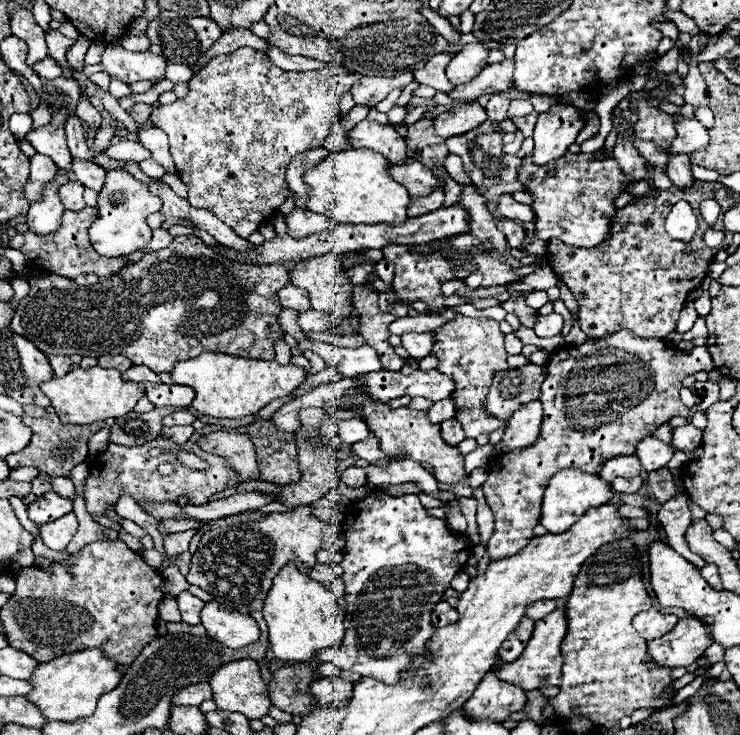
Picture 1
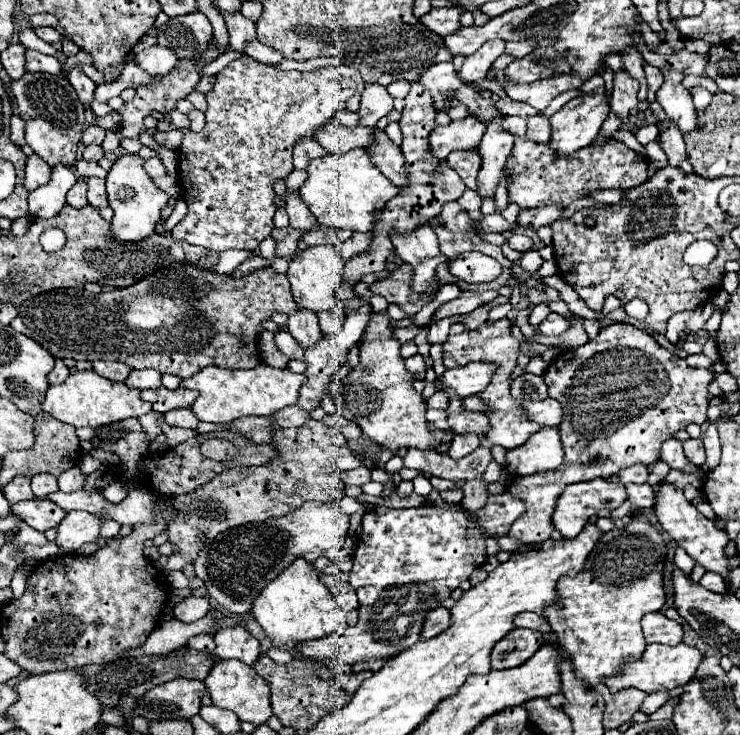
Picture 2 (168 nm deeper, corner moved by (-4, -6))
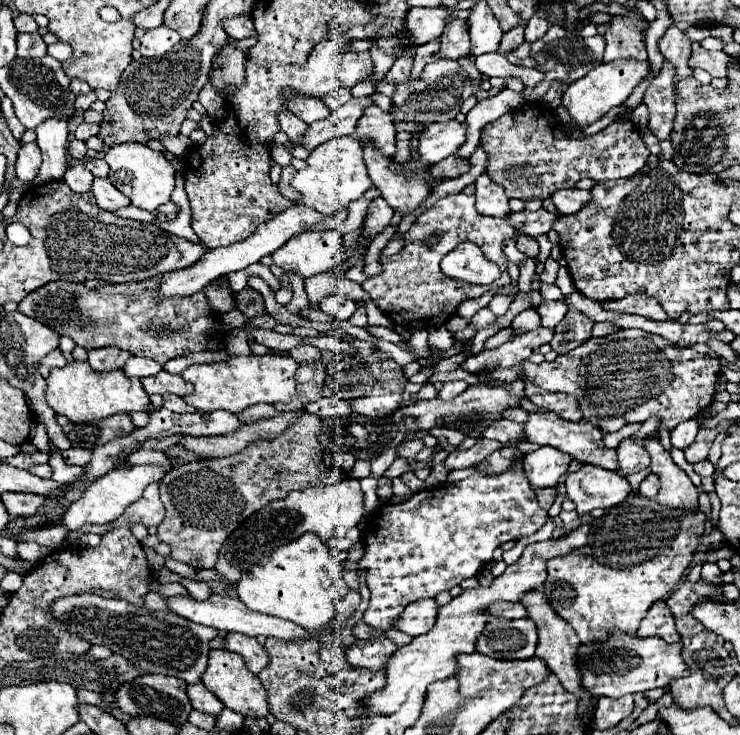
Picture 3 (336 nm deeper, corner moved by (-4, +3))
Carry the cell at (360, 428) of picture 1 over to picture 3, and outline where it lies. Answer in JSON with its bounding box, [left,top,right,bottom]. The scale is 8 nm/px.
[305,396,351,418]

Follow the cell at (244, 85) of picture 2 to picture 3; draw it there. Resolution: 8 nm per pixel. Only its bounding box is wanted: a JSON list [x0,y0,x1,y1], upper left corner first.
[185,18,373,248]

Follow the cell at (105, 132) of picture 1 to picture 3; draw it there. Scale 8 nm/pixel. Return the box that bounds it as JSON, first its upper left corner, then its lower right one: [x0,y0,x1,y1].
[67,140,87,160]

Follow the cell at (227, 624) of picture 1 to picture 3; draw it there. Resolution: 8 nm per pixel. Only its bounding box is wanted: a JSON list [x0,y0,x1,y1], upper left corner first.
[225,634,269,676]

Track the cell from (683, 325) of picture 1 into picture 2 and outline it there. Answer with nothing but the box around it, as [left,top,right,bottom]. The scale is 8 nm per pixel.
[667,301,713,343]

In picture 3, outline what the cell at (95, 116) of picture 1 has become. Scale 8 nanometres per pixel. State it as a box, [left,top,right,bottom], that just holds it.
[75,122,97,140]

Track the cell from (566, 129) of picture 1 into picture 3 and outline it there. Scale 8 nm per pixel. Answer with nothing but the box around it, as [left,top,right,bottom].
[563,60,651,128]

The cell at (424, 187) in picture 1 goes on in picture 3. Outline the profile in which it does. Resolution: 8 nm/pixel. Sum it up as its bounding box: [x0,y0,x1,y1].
[357,104,395,156]

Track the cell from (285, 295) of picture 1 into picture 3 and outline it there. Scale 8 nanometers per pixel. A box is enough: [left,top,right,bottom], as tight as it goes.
[289,346,321,364]

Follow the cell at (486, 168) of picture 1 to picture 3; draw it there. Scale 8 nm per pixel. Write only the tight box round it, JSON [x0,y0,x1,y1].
[429,156,469,180]

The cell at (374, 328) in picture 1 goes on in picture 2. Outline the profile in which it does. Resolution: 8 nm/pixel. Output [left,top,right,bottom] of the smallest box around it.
[329,311,447,453]

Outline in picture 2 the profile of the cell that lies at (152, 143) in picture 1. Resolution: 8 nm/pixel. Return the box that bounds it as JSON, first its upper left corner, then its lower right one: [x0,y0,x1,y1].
[153,131,183,149]

